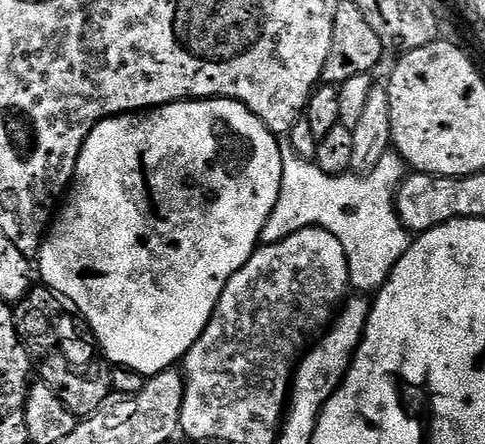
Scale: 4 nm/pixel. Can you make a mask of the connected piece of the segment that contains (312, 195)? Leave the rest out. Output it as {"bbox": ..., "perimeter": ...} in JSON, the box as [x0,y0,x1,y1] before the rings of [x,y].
{"bbox":[262,140,412,295],"perimeter":[[[279,140],[278,146],[282,156],[282,186],[276,207],[272,207],[268,223],[264,223],[262,241],[271,245],[301,229],[328,231],[340,239],[340,247],[344,247],[344,255],[348,255],[350,289],[362,295],[381,289],[412,240],[410,230],[402,226],[394,206],[398,189],[408,173],[406,162],[391,151],[372,171],[333,177],[320,171],[317,163],[297,157],[290,140]]]}

